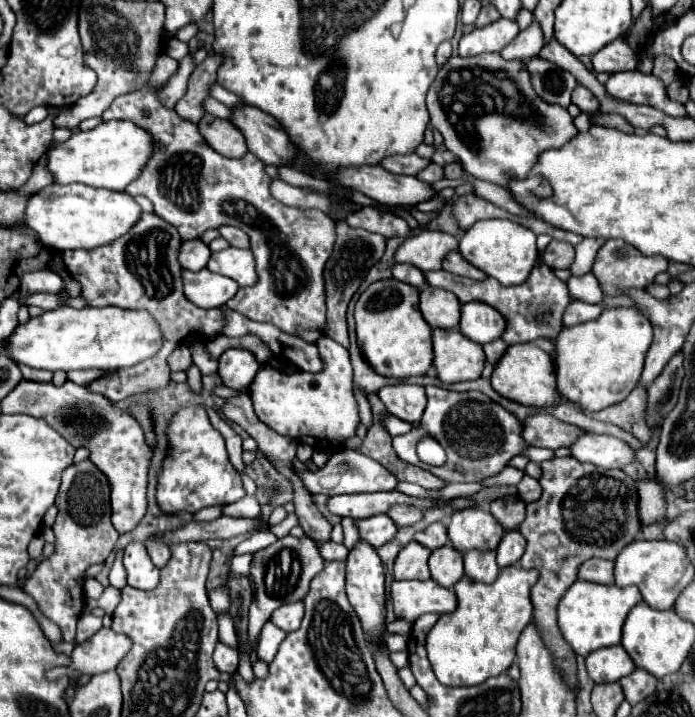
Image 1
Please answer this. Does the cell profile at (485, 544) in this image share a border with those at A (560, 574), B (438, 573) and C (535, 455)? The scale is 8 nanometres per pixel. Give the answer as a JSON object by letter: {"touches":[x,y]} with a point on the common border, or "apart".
{"A":"apart","B":{"touches":[455,549]},"C":"apart"}

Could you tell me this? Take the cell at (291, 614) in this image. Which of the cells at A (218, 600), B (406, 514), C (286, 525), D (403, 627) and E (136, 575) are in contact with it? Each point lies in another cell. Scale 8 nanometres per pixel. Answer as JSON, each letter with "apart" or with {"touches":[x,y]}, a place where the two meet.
{"A":"apart","B":"apart","C":"apart","D":"apart","E":"apart"}

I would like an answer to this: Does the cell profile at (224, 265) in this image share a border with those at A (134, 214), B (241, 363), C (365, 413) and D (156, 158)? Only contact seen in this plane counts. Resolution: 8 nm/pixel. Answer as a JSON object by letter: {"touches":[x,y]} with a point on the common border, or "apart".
{"A":"apart","B":"apart","C":"apart","D":{"touches":[255,269]}}

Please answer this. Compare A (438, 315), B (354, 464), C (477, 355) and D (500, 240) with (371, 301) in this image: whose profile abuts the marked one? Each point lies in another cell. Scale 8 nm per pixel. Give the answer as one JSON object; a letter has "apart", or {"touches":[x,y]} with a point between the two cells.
{"A":{"touches":[421,312]},"B":"apart","C":{"touches":[432,349]},"D":"apart"}

